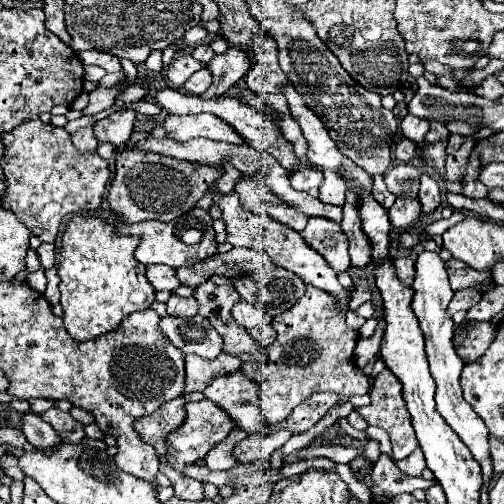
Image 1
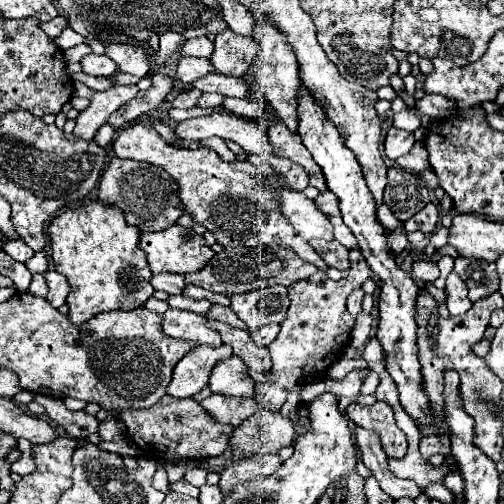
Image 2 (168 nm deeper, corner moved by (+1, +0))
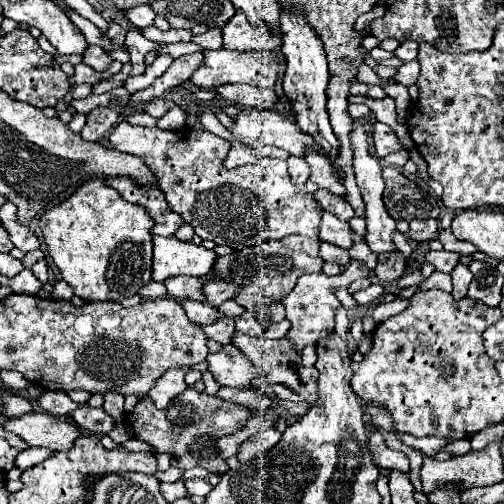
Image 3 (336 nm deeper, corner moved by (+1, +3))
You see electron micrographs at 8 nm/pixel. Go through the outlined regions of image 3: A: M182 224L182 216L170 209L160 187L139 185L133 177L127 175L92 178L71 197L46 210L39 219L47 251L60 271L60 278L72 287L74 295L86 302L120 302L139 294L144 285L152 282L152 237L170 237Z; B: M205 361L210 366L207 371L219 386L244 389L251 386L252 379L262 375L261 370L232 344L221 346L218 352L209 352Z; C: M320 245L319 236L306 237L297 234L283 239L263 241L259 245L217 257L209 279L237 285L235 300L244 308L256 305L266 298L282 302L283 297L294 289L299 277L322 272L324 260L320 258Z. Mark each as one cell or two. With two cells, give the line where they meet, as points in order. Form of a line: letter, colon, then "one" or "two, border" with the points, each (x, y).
A: two, border (105, 178), (106, 184), (143, 209), (153, 221), (150, 229), (153, 235)
B: one
C: one

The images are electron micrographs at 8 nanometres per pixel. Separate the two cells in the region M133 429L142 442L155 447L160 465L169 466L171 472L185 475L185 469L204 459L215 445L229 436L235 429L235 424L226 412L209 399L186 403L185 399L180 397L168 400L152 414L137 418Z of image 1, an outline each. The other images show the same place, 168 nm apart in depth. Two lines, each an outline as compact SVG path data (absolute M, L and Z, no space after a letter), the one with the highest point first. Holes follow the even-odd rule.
M174 398L145 417L139 417L133 429L141 441L155 447L159 456L167 453L165 438L185 420L185 399Z
M204 399L200 402L185 403L185 420L165 438L167 453L159 456L160 465L170 467L171 472L185 475L185 469L204 459L207 453L229 436L235 429L235 424L217 404Z

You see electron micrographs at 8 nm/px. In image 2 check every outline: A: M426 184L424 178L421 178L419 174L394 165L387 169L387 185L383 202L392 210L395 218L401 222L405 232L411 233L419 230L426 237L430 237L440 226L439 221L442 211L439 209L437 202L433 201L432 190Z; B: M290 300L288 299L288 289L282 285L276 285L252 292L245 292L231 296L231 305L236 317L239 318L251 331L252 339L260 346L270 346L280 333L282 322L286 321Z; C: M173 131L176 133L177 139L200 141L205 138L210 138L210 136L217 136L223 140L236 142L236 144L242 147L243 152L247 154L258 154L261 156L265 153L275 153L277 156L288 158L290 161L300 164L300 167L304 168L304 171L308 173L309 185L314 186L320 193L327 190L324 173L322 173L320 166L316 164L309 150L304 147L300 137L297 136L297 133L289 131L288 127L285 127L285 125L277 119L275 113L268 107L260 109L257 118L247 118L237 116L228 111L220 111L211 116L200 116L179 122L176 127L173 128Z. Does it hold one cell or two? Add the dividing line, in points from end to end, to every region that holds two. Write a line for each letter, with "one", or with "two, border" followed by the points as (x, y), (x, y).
A: two, border (432, 201), (428, 202), (402, 224)
B: two, border (280, 325), (277, 322), (268, 323), (251, 331)
C: two, border (277, 120), (268, 127), (267, 132), (269, 142), (275, 152)

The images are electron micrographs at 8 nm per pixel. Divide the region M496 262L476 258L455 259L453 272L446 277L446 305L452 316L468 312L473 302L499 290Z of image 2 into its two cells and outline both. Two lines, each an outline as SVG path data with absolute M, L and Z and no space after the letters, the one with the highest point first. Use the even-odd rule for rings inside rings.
M459 257L454 261L453 271L467 284L468 298L471 302L491 296L499 290L500 275L497 274L495 261Z
M450 272L446 277L446 305L447 309L452 316L459 316L468 312L472 307L473 302L468 298L468 288L464 280L456 274L456 272Z

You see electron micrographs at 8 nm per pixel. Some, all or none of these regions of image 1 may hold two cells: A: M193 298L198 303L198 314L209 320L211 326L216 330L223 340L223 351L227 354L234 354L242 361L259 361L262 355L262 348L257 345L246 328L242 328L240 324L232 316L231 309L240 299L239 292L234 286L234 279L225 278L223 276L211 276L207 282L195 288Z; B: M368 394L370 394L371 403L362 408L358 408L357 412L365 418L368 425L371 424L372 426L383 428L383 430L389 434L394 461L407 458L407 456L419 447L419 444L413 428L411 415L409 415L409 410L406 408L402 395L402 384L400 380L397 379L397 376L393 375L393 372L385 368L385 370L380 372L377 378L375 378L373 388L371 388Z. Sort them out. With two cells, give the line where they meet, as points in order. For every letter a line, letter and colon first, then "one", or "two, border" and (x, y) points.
A: one
B: one

